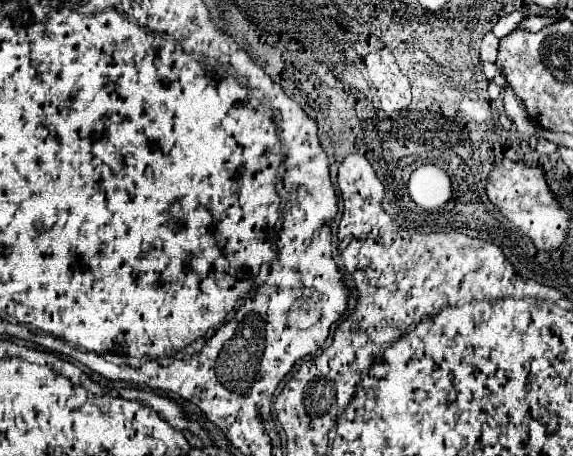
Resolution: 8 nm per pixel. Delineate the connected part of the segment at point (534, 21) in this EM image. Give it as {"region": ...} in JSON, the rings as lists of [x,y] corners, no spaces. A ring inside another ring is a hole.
{"region":[[[530,17],[530,19],[526,19],[524,23],[520,23],[520,29],[528,29],[528,31],[540,31],[544,25],[548,25],[550,23],[550,19],[546,19],[546,17]]]}

